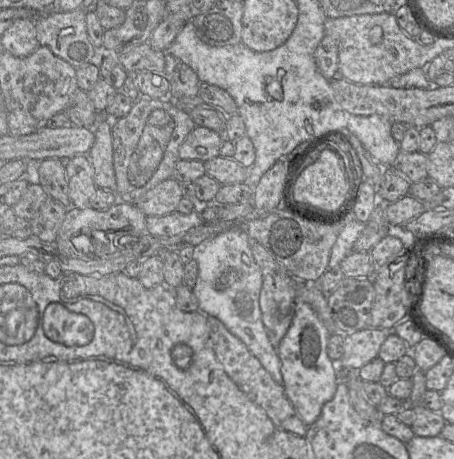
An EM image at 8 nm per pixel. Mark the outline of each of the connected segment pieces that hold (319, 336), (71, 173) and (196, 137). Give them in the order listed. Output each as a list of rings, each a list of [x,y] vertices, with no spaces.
[[[297,301],[292,323],[281,340],[277,351],[286,396],[303,422],[310,426],[321,414],[325,403],[335,395],[340,379],[339,365],[328,355],[330,332],[310,304]]]
[[[87,155],[65,160],[71,206],[88,208],[98,189],[93,178],[93,168]]]
[[[195,127],[181,144],[180,160],[207,162],[220,154],[223,134],[205,127]]]

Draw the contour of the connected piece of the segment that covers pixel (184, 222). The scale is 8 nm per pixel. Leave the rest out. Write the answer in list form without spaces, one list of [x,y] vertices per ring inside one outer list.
[[[201,209],[190,214],[175,211],[165,216],[146,218],[146,228],[149,235],[154,237],[171,237],[185,233],[204,224]]]

